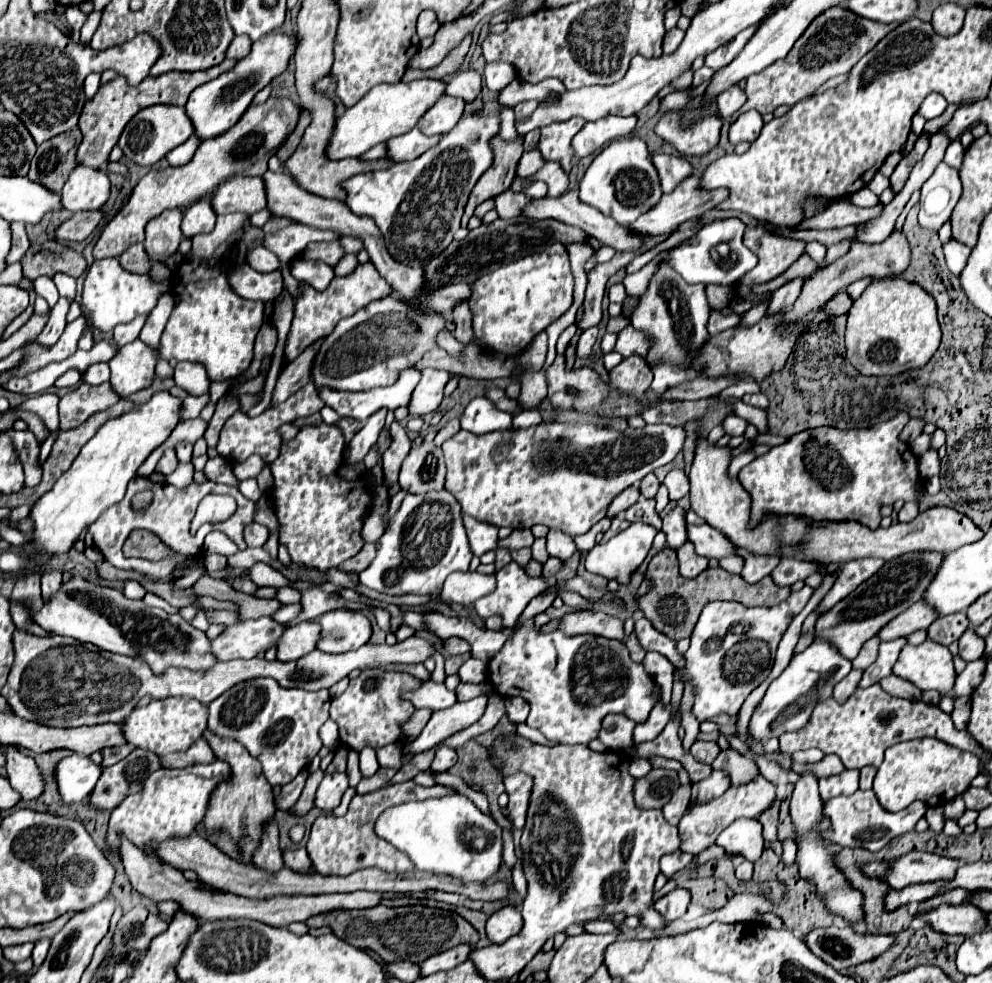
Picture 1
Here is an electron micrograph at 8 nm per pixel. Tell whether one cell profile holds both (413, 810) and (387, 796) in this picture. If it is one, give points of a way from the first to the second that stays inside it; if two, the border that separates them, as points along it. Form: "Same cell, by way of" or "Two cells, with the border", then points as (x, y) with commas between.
Two cells, with the border (415, 868), (408, 855), (375, 834), (375, 820), (386, 809), (400, 803), (423, 801), (424, 799), (451, 795), (455, 792)

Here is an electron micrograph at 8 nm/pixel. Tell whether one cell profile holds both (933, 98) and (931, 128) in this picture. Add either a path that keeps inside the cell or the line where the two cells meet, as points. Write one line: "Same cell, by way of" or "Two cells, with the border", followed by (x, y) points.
Two cells, with the border (927, 121), (942, 115), (942, 113), (946, 111), (946, 109), (948, 108), (949, 104)

